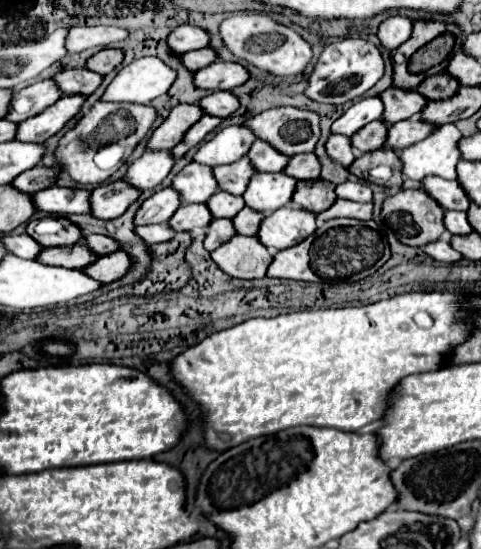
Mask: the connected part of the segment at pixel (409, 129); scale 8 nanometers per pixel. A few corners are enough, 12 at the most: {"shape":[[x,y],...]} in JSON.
{"shape":[[411,116],[389,126],[387,146],[403,150],[437,126]]}

